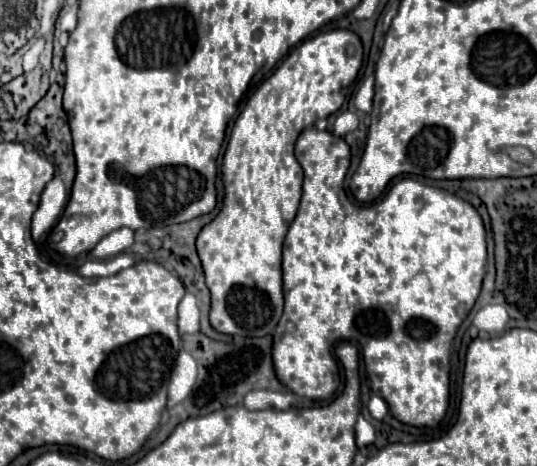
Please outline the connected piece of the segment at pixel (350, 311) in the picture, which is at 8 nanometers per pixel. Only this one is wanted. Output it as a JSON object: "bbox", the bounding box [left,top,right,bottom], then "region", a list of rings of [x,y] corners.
{"bbox":[272,128,486,426],"region":[[[306,128],[298,140],[296,140],[296,160],[300,162],[304,170],[304,186],[302,186],[302,200],[296,212],[296,218],[292,220],[286,240],[284,240],[284,250],[282,250],[282,280],[284,280],[284,314],[276,326],[274,332],[274,342],[272,342],[272,362],[274,362],[274,372],[278,380],[294,394],[306,396],[310,400],[322,400],[322,394],[334,394],[336,390],[330,390],[326,386],[326,374],[330,370],[336,370],[336,362],[332,358],[332,346],[338,340],[348,340],[348,342],[358,342],[362,354],[364,354],[364,368],[368,374],[368,380],[372,384],[372,392],[378,394],[380,398],[386,400],[390,406],[390,414],[398,418],[404,424],[410,426],[436,426],[448,408],[448,348],[456,336],[458,326],[474,306],[482,278],[484,278],[484,264],[486,264],[486,232],[482,218],[474,210],[472,204],[464,202],[462,198],[448,194],[446,190],[426,186],[418,180],[402,178],[396,182],[388,194],[382,200],[362,204],[354,202],[346,190],[344,190],[344,176],[350,166],[350,148],[342,138],[334,138],[330,132],[320,132],[316,128]]]}

